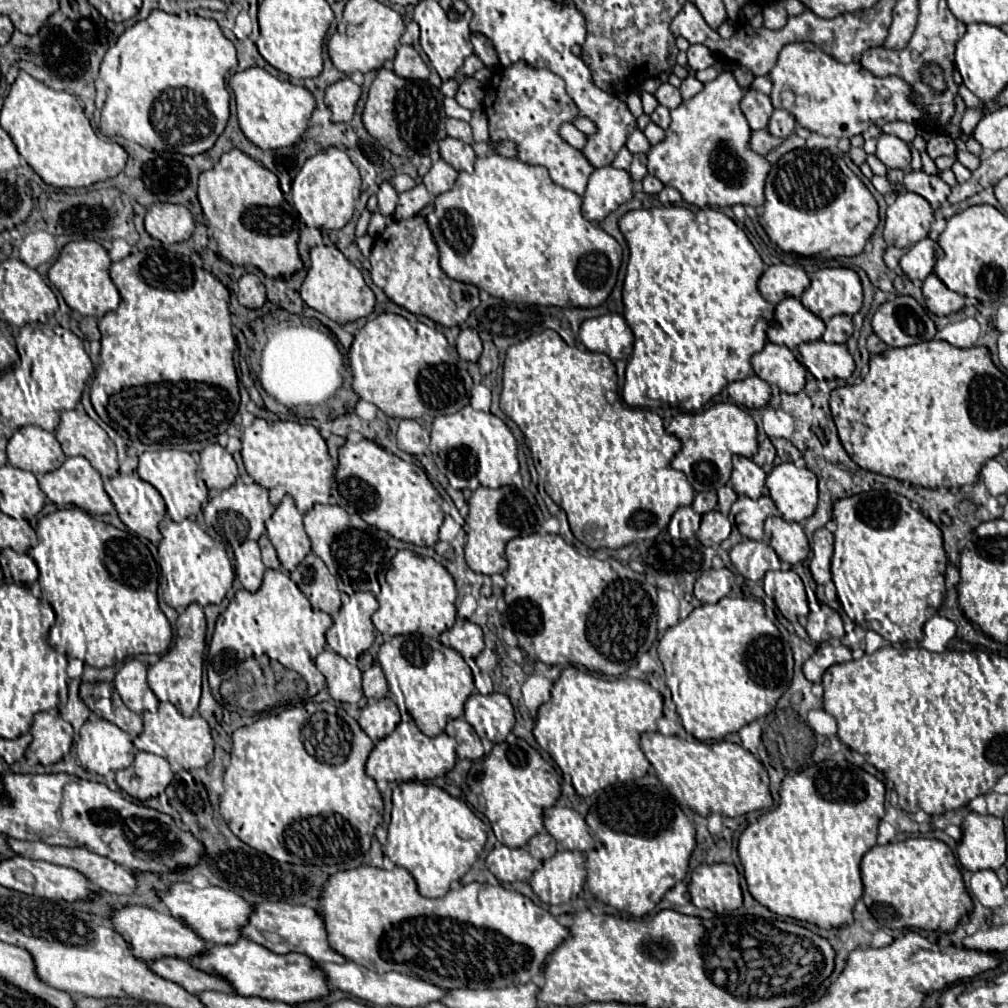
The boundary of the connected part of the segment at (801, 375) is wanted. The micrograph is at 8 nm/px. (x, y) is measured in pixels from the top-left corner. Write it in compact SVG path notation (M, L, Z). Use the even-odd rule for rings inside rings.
M765 342L765 348L751 358L751 364L761 380L779 386L781 392L797 394L805 386L805 368L787 346Z

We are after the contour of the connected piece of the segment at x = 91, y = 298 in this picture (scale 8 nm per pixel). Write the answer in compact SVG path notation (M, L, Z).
M93 240L69 242L63 246L57 262L49 268L49 280L61 292L71 310L79 312L81 316L101 318L119 306L119 292L109 278L109 266L111 258L99 242Z

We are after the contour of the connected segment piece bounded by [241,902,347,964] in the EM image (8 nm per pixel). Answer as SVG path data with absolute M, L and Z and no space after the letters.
M285 902L257 904L255 912L249 918L249 924L241 930L241 934L277 954L301 952L319 964L331 962L331 960L335 960L337 964L343 964L343 960L347 960L327 944L327 928L323 928L323 916L319 916L319 912L315 912L309 906L291 906Z

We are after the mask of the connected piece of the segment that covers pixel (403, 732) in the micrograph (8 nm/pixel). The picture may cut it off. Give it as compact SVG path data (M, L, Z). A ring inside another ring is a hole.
M403 712L401 714L401 722L399 728L395 728L395 732L391 732L391 736L387 736L387 740L379 740L373 748L373 752L369 754L367 760L367 776L371 776L373 780L387 780L387 782L407 782L407 780L433 780L437 776L447 774L457 760L455 754L455 738L449 738L445 732L429 738L425 736L413 722L413 718Z

